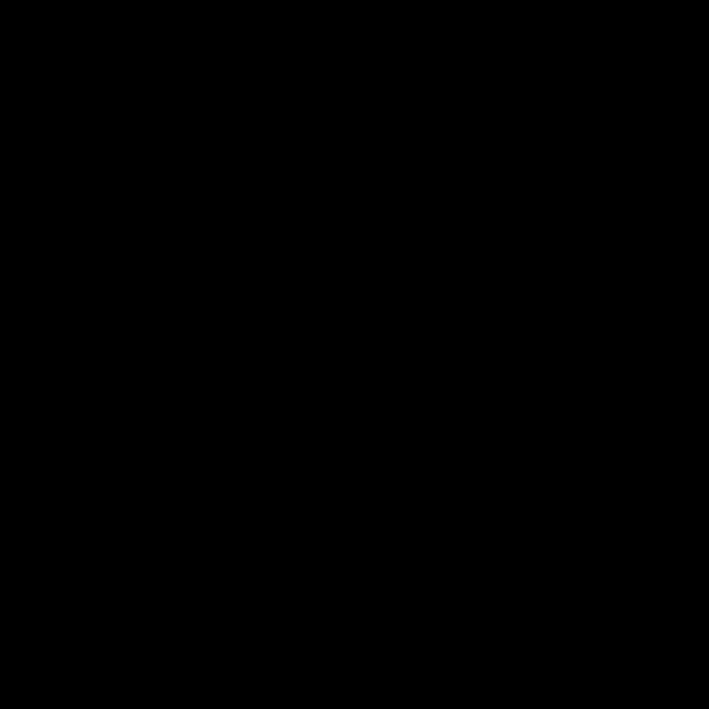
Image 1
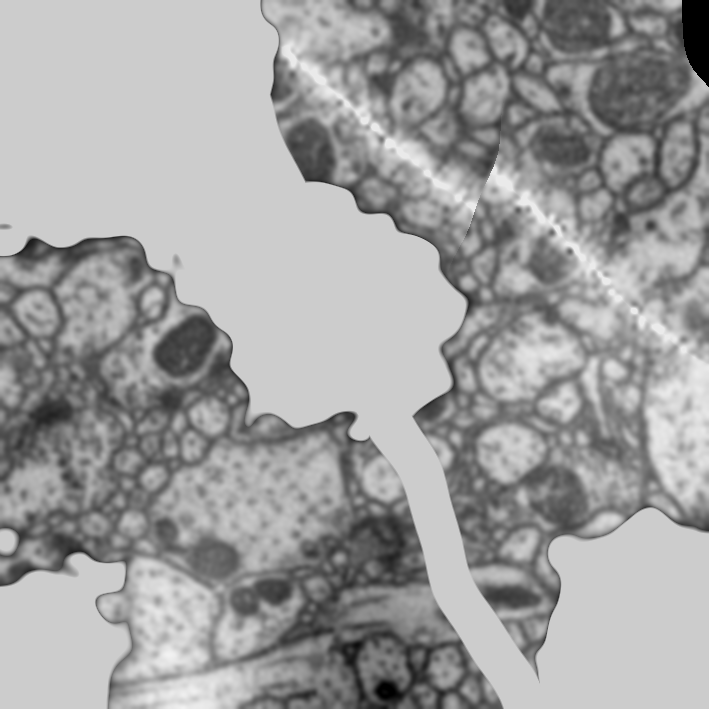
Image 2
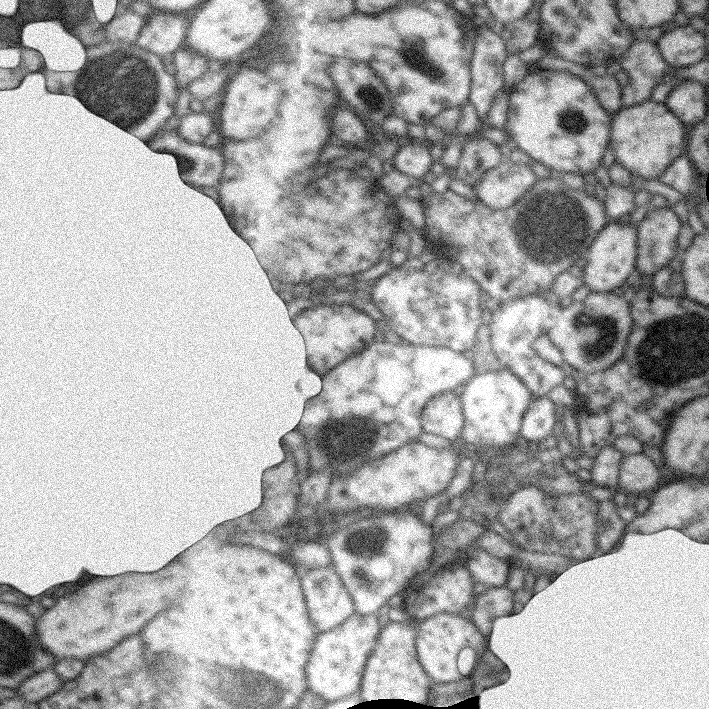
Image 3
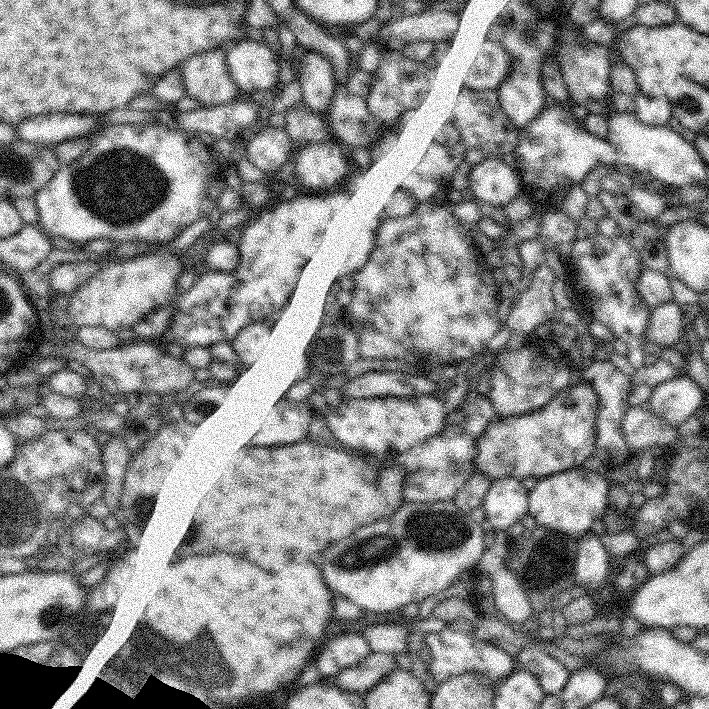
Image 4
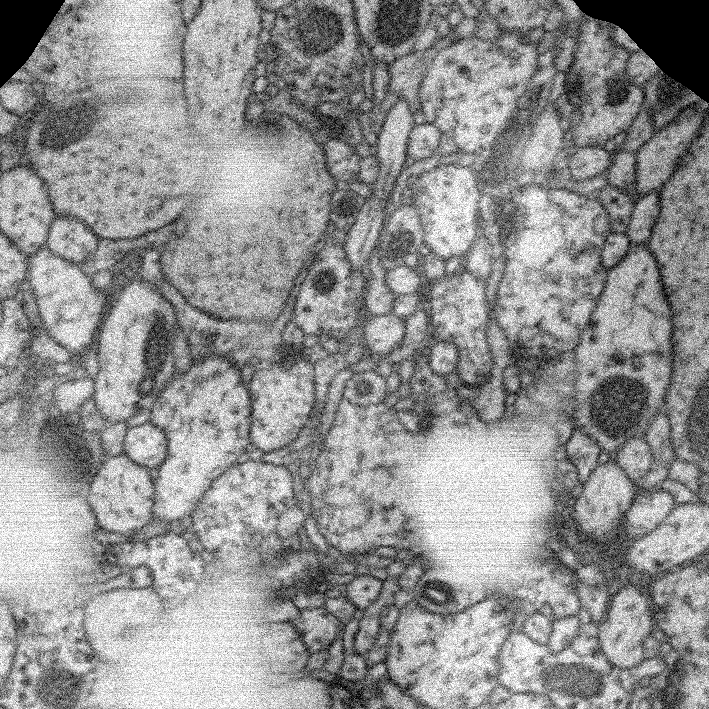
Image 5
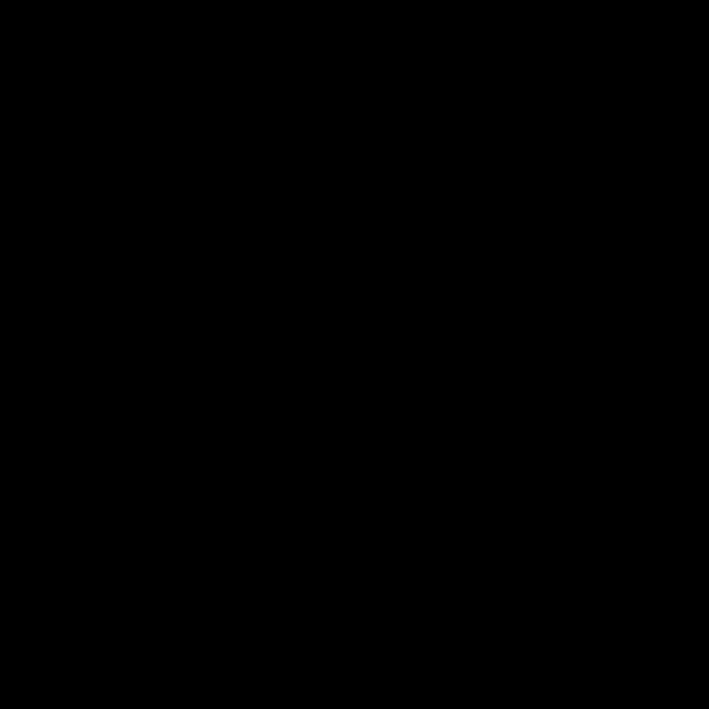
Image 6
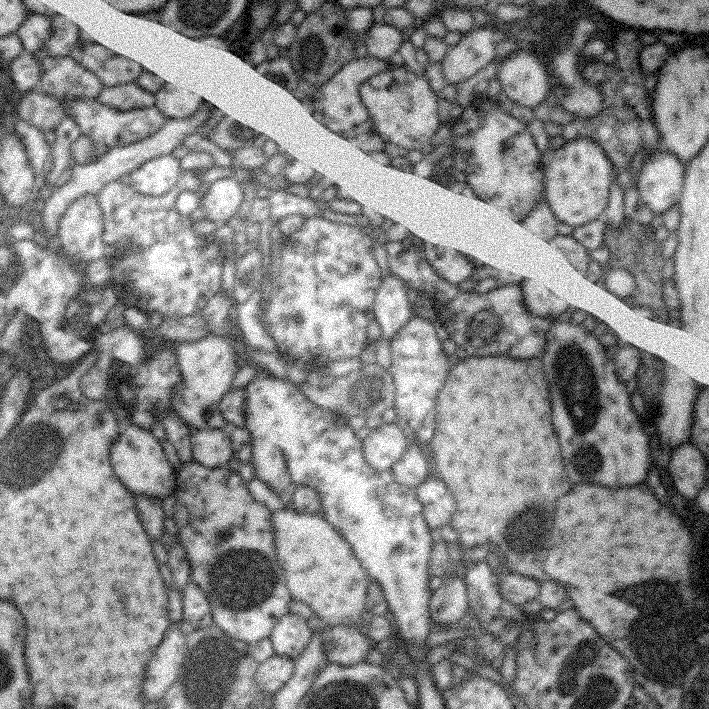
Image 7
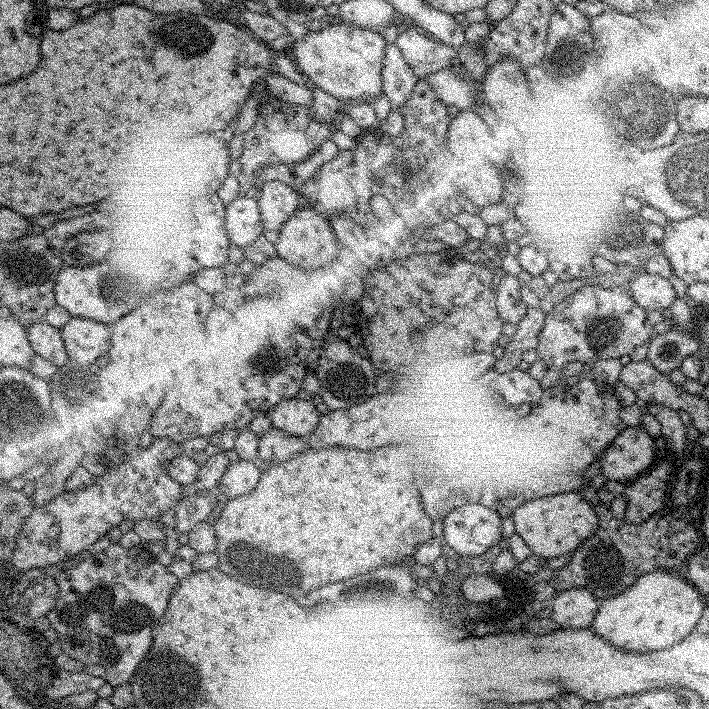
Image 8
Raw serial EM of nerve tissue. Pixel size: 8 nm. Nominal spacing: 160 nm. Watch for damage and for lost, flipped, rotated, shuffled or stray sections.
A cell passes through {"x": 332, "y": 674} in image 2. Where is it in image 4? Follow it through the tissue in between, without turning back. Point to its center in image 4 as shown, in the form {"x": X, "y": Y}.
{"x": 400, "y": 708}

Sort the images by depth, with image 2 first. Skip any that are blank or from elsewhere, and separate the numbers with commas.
2, 8, 7, 4, 5, 3

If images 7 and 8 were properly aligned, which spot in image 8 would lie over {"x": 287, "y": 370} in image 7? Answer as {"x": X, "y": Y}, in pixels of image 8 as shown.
{"x": 344, "y": 292}

